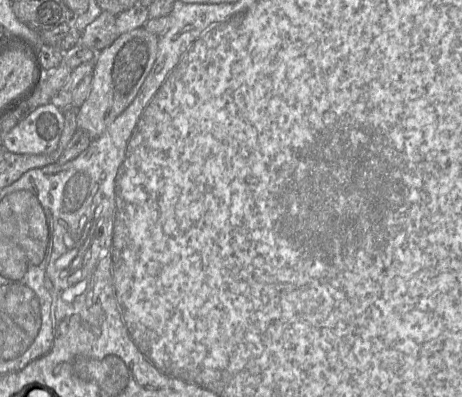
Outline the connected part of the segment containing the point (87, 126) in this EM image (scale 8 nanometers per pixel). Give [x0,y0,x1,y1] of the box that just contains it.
[76,27,159,139]

